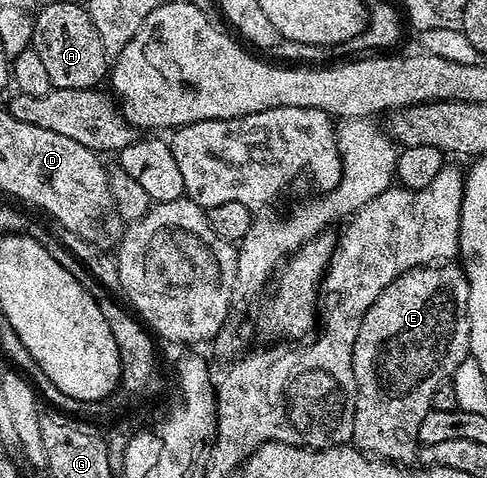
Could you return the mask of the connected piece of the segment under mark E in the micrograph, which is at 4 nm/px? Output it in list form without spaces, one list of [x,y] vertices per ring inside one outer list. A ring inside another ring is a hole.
[[[454,262],[413,268],[400,274],[368,306],[352,350],[352,374],[356,378],[353,447],[379,460],[410,462],[418,455],[418,431],[424,414],[432,407],[434,392],[453,377],[456,366],[470,356],[468,282]]]

